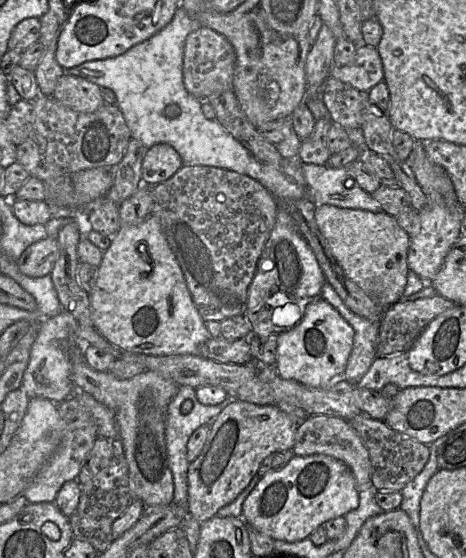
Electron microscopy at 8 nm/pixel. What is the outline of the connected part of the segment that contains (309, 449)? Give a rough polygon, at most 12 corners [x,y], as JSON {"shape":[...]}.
{"shape":[[309,416],[296,431],[297,456],[322,454],[372,486],[368,450],[349,422]]}

